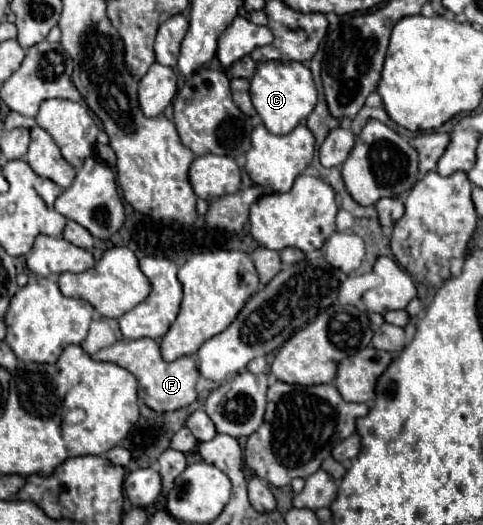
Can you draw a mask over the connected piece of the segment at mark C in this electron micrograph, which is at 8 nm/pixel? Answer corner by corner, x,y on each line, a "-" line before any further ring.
267,61
257,65
255,77
251,79
251,99
263,125
273,135
287,135
313,111
317,103
317,89
307,65
295,61
289,63

